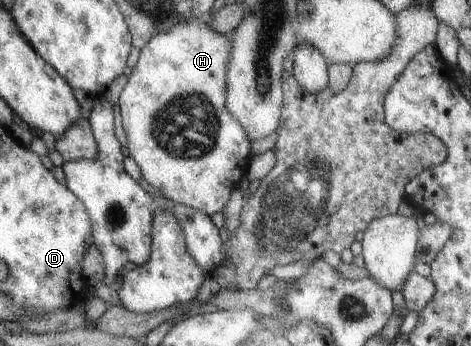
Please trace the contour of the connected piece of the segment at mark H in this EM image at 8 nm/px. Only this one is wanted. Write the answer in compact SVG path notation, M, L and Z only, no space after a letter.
M206 18L191 19L187 24L180 24L172 26L167 32L156 34L143 49L140 50L140 55L129 76L127 84L123 87L119 99L119 108L122 116L122 128L127 137L127 148L130 156L140 167L141 174L152 188L159 191L167 199L173 202L181 202L182 205L192 206L195 210L203 211L205 214L211 216L215 212L222 212L223 208L229 202L229 194L233 192L235 186L239 187L241 178L247 172L247 164L249 164L249 154L251 154L251 142L249 137L245 134L245 130L231 112L225 106L225 74L227 74L228 62L231 52L231 33L217 32L213 27L208 25Z

